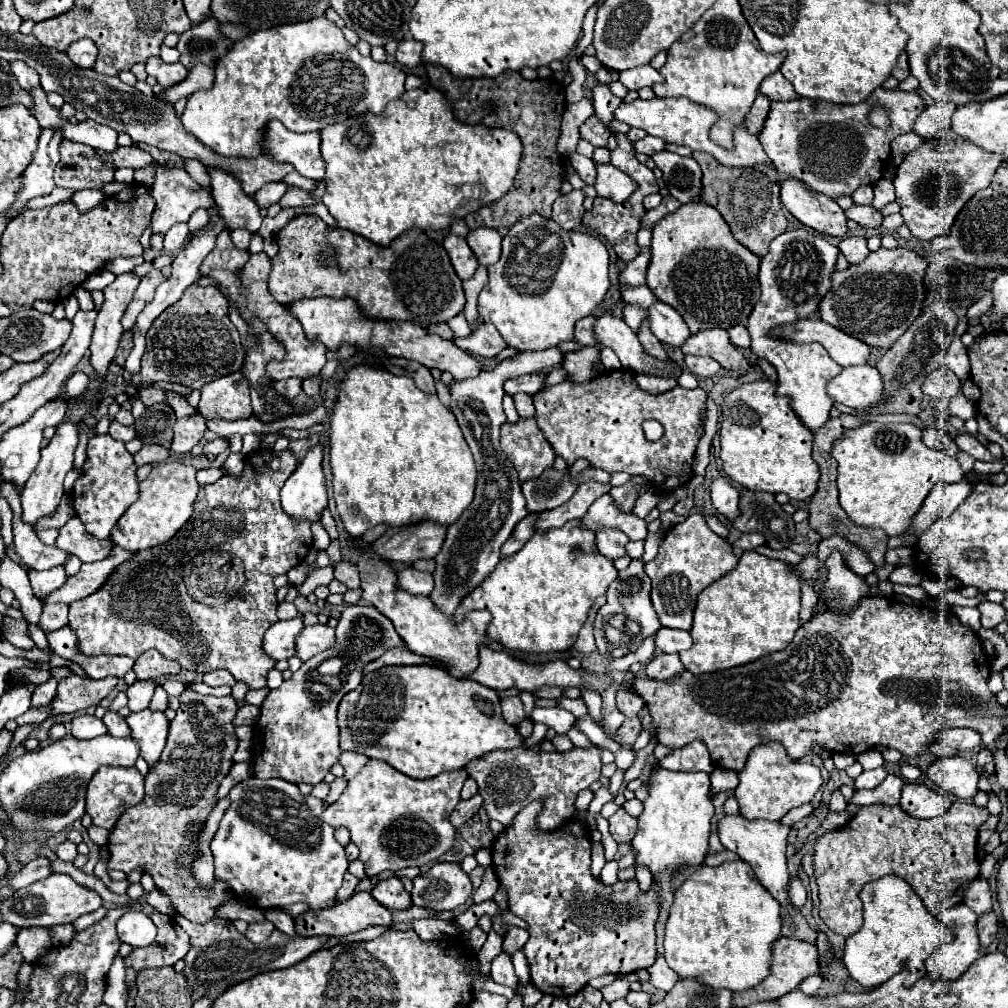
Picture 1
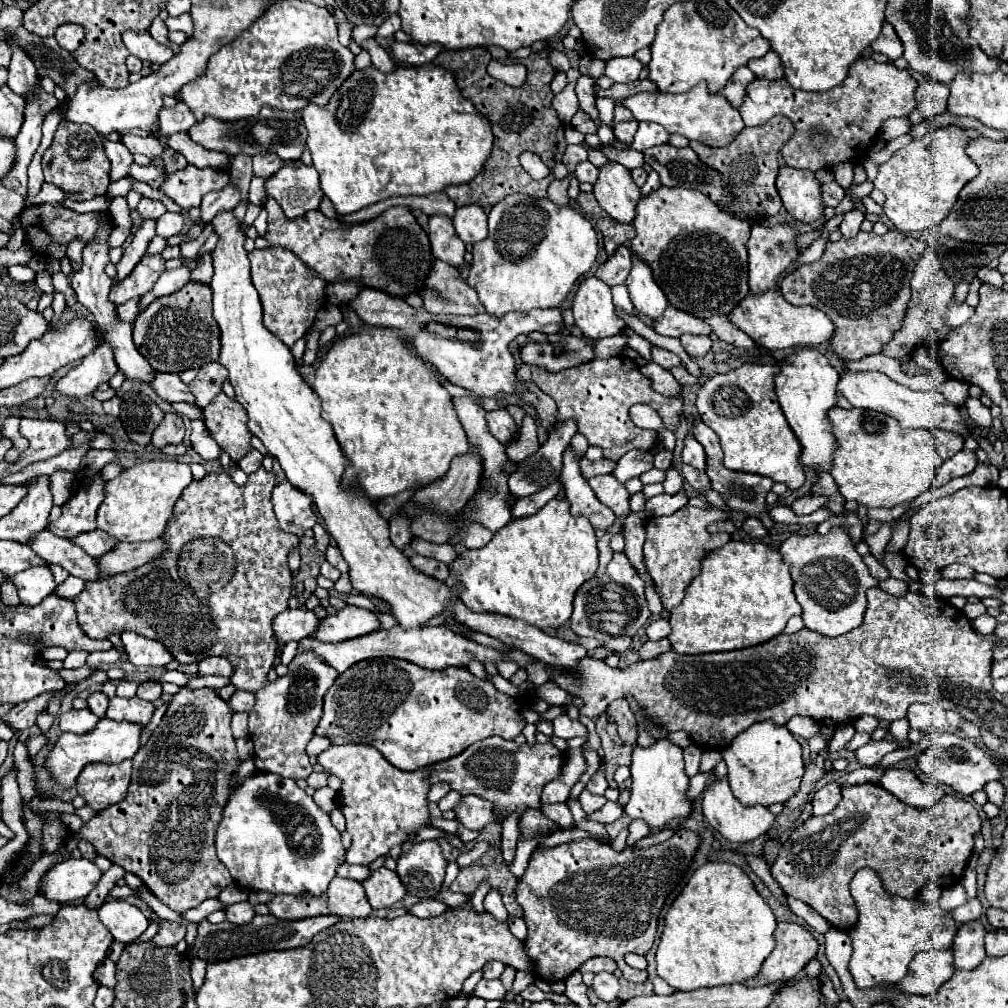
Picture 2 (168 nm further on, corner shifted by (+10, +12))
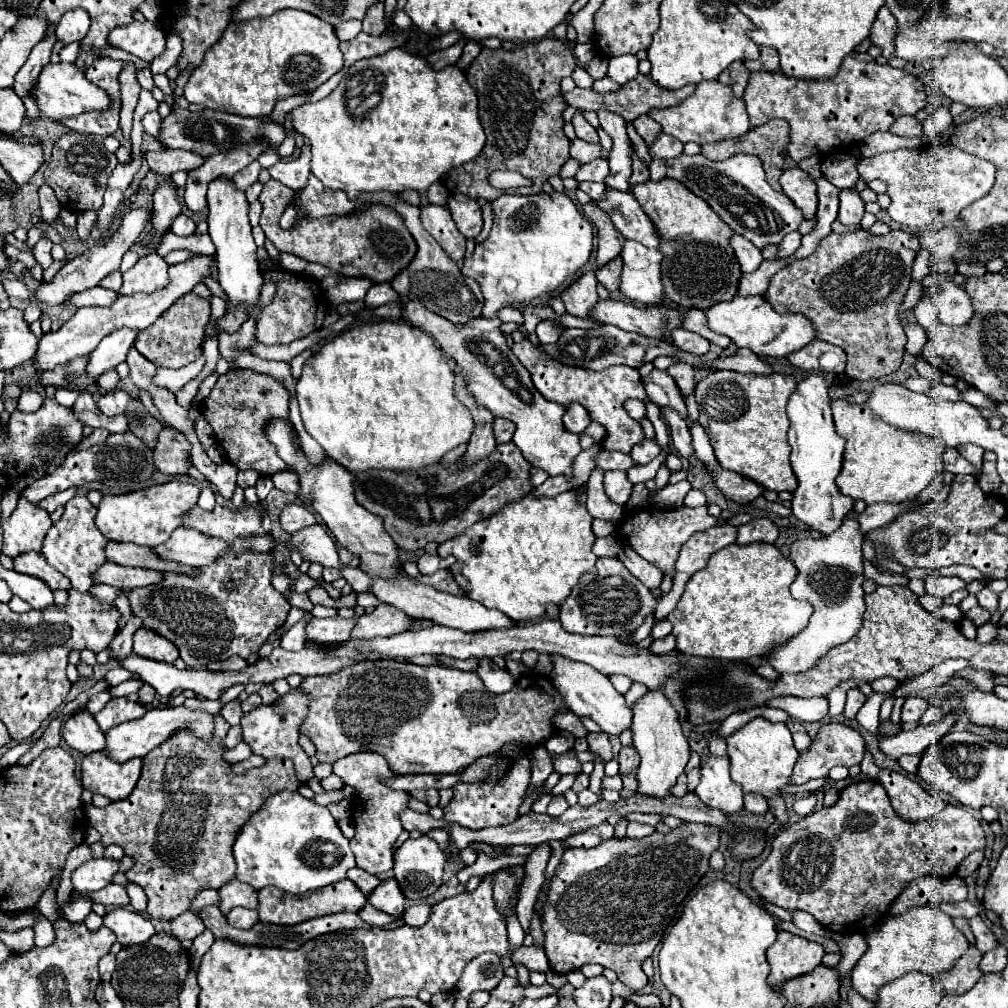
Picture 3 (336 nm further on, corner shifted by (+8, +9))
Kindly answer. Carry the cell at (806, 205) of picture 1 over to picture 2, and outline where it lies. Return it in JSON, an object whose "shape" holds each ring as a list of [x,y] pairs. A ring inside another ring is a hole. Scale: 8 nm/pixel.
{"shape":[[[781,168],[777,176],[777,190],[781,194],[785,210],[801,222],[817,222],[823,216],[821,210],[821,184],[809,170]]]}

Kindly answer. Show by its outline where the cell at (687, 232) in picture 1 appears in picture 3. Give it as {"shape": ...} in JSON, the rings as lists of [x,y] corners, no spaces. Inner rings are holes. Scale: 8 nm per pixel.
{"shape":[[[665,177],[657,183],[647,181],[635,185],[631,191],[653,221],[653,227],[657,229],[657,235],[661,239],[659,251],[663,253],[661,281],[665,299],[685,311],[707,311],[709,307],[713,307],[713,303],[733,299],[737,295],[741,279],[741,267],[729,243],[729,237],[735,235],[733,229],[723,219],[719,219],[719,215],[701,197],[693,195],[673,179]]]}

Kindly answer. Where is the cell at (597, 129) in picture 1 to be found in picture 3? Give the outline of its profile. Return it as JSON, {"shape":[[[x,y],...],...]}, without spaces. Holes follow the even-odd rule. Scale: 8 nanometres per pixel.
{"shape":[[[577,113],[575,117],[573,117],[573,127],[575,127],[575,133],[577,133],[577,137],[579,139],[583,139],[583,141],[589,141],[589,143],[599,143],[599,135],[597,135],[597,129],[595,127],[591,127],[587,121],[585,121],[585,117],[581,115],[581,113]]]}

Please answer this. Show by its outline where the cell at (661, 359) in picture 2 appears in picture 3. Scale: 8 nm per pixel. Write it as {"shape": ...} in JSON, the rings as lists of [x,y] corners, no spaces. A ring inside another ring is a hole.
{"shape":[[[675,363],[667,369],[667,373],[675,379],[675,383],[679,385],[683,397],[687,397],[693,389],[695,389],[695,369],[687,363]]]}

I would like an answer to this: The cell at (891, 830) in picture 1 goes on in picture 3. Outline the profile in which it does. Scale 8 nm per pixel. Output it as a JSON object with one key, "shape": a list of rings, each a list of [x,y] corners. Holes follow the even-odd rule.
{"shape":[[[857,781],[857,783],[851,783],[847,785],[841,793],[839,793],[839,801],[831,807],[823,807],[821,811],[813,813],[813,815],[807,815],[799,821],[795,821],[793,825],[789,825],[787,829],[783,829],[775,839],[773,839],[773,845],[771,845],[771,855],[761,863],[761,867],[753,873],[753,881],[751,885],[755,887],[755,891],[765,897],[767,901],[787,909],[787,911],[793,911],[793,909],[799,909],[799,911],[807,911],[811,913],[825,929],[833,931],[833,933],[841,933],[841,935],[855,935],[855,933],[861,933],[865,931],[867,927],[873,927],[875,923],[879,923],[887,911],[889,911],[889,905],[897,899],[897,895],[901,895],[901,891],[905,889],[905,885],[913,879],[919,879],[923,875],[937,875],[937,877],[951,877],[957,867],[961,865],[961,861],[973,853],[975,849],[985,849],[985,833],[983,833],[983,827],[981,827],[981,821],[975,817],[975,813],[969,809],[969,807],[963,807],[963,805],[947,805],[935,819],[929,819],[929,821],[919,821],[919,823],[911,823],[911,821],[905,821],[905,819],[899,819],[899,815],[893,811],[893,805],[889,803],[889,797],[885,793],[885,789],[877,783],[877,781]]]}

